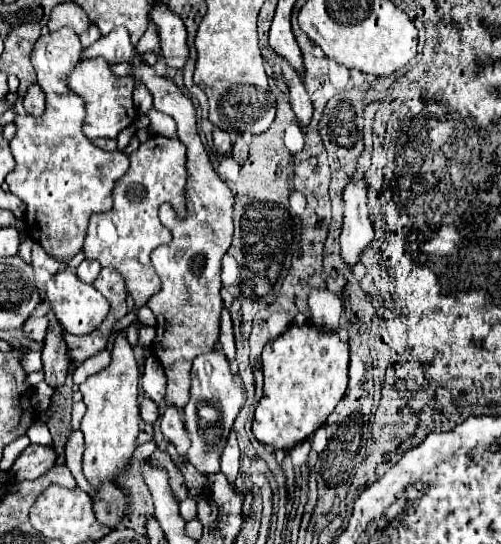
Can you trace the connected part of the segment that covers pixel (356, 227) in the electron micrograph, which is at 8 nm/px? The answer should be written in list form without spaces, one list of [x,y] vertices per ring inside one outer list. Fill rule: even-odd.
[[[350,181],[344,189],[344,227],[340,235],[340,255],[348,269],[356,273],[362,265],[362,253],[374,239],[374,227],[368,219],[366,183]]]

